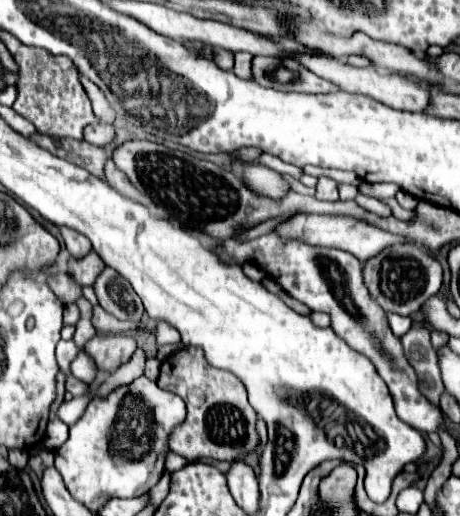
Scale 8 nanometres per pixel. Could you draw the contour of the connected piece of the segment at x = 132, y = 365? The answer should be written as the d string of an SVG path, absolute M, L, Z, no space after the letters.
M137 348L131 357L131 360L123 364L118 370L109 376L97 389L97 395L107 396L113 389L120 386L129 385L133 380L144 373L145 362L147 358L141 348Z

